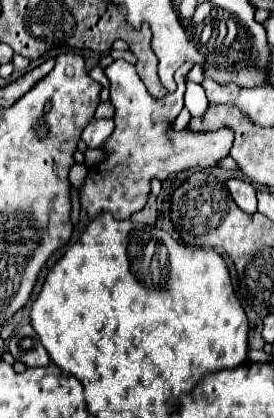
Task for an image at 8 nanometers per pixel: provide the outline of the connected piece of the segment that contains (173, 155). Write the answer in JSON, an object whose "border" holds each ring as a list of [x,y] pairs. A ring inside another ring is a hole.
{"border":[[[117,59],[105,69],[111,81],[111,103],[115,105],[115,131],[103,145],[107,159],[89,169],[85,185],[79,191],[81,207],[87,211],[89,219],[95,219],[103,213],[111,213],[115,219],[129,219],[135,211],[143,209],[149,195],[149,181],[153,177],[163,181],[169,175],[185,171],[189,167],[215,167],[217,161],[229,153],[233,143],[231,129],[219,129],[211,133],[169,131],[169,123],[184,107],[185,73],[189,69],[191,65],[187,63],[177,71],[177,91],[169,93],[163,99],[153,99],[147,93],[135,65]]]}

